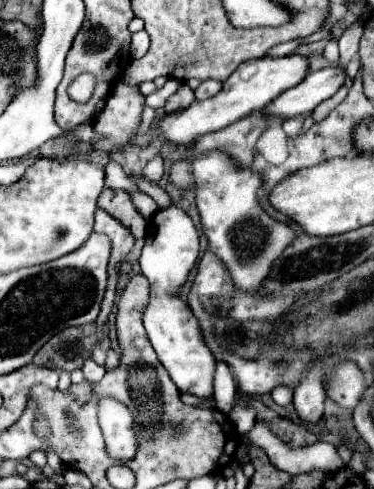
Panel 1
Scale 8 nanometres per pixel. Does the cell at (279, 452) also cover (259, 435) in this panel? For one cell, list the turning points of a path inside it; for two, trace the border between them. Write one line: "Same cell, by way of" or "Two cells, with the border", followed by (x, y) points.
Same cell, by way of (270, 441)

